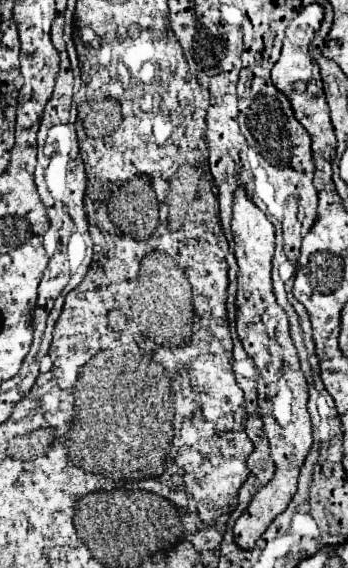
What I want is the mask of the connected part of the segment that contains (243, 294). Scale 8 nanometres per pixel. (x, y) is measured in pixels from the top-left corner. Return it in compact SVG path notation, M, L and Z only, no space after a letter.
M237 189L233 203L231 231L235 239L235 257L239 263L237 287L237 333L245 351L253 357L255 367L261 371L259 379L259 409L269 439L271 457L275 461L273 479L255 493L247 511L237 519L233 533L241 549L253 549L255 541L265 533L271 521L287 509L295 491L299 469L311 449L311 419L307 411L307 381L299 367L297 349L289 333L289 319L283 307L277 305L271 285L271 259L275 251L275 227L265 213L249 201L243 189Z

